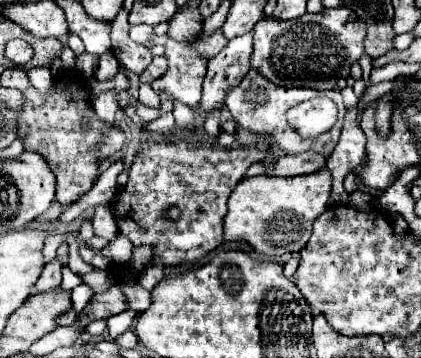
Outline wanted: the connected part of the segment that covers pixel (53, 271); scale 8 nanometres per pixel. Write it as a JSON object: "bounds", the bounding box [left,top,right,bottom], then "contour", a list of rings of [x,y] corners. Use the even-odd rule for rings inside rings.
{"bounds":[34,257,64,293],"contour":[[[58,257],[52,259],[52,261],[44,267],[44,271],[42,271],[42,275],[40,275],[34,291],[36,291],[36,293],[42,293],[42,291],[48,291],[48,289],[52,289],[52,287],[58,287],[58,285],[62,283],[62,267],[64,267],[64,265],[58,261]]]}

